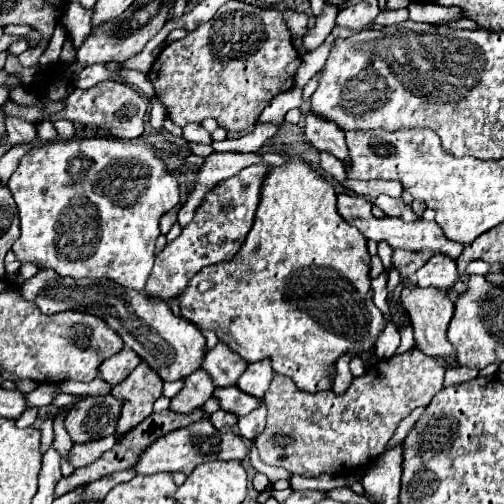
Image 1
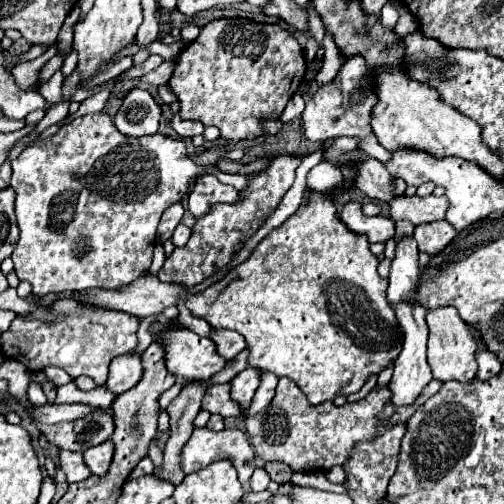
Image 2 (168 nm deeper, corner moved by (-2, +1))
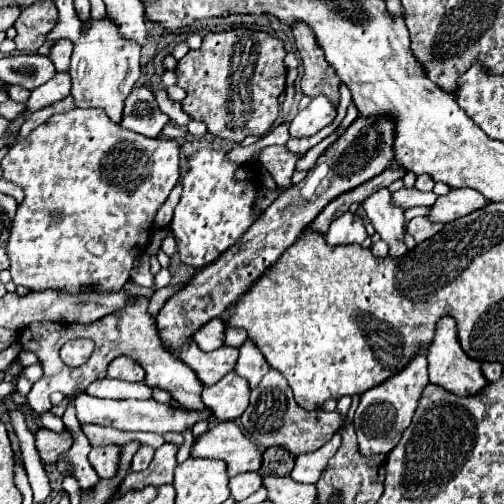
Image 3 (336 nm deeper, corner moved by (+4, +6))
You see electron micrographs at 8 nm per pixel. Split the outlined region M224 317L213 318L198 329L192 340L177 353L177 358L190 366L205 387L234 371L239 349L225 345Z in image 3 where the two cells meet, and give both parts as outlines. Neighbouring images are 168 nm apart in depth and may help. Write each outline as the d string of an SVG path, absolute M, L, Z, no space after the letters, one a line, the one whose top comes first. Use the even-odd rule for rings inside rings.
M224 317L213 318L198 329L192 336L193 342L204 351L213 351L225 345L226 326L223 323Z
M193 340L177 353L177 358L194 370L205 387L216 384L228 372L234 371L238 356L239 349L231 346L222 345L216 350L204 351Z

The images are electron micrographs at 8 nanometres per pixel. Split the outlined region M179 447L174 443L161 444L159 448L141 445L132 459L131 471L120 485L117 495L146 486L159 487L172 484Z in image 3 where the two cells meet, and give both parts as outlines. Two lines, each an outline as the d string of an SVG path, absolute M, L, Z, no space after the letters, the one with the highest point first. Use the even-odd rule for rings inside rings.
M174 443L161 444L155 448L154 456L146 470L140 472L129 471L120 485L117 495L124 494L128 490L138 490L146 486L159 487L172 484L176 462L176 453L179 447Z
M141 445L141 448L136 451L132 459L131 471L140 472L141 470L146 470L146 467L150 464L154 456L154 451L155 448L151 448L148 445Z

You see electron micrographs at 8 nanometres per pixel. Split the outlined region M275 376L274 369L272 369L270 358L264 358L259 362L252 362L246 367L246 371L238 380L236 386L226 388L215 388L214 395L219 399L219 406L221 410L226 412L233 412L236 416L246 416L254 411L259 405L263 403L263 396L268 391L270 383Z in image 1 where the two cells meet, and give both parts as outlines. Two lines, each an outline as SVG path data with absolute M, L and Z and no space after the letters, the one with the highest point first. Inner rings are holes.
M270 358L252 362L238 380L236 387L255 398L263 398L275 376Z
M236 386L215 388L213 393L219 399L221 410L233 412L236 416L246 416L262 405L263 398L255 398Z

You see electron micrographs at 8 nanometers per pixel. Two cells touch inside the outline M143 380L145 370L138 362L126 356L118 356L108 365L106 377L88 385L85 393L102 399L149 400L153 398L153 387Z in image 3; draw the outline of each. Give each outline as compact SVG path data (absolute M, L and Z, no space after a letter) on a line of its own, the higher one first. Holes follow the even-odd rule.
M118 356L110 362L105 378L122 380L130 383L140 383L145 380L145 370L138 362L126 356Z
M104 377L102 380L96 380L88 385L85 393L102 399L149 400L149 398L153 398L153 387L148 386L144 381L130 383Z

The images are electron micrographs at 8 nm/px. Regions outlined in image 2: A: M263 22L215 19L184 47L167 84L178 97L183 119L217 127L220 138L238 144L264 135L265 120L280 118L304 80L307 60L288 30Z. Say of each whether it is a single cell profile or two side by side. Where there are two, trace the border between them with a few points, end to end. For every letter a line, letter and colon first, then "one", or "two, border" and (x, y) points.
A: one

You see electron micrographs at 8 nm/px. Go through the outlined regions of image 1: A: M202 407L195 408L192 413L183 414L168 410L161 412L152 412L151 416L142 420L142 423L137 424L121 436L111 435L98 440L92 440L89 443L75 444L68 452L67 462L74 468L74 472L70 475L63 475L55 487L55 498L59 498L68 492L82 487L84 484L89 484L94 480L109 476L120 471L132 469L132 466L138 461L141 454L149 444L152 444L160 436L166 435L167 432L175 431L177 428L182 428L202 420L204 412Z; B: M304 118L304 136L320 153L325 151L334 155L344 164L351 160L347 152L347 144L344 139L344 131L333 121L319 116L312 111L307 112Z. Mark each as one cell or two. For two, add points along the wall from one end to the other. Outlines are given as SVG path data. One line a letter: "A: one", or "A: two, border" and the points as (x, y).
A: two, border (117, 436), (113, 445), (94, 461), (74, 469)
B: one

